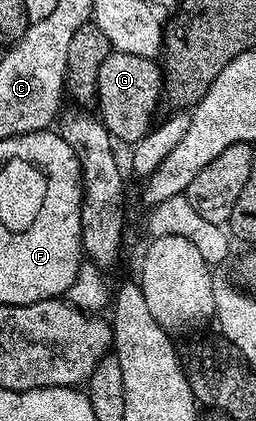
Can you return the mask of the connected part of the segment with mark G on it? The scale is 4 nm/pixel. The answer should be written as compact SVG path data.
M113 51L102 62L96 83L98 119L106 126L113 141L134 146L154 127L152 115L162 104L162 68L156 60L138 58L138 54Z

